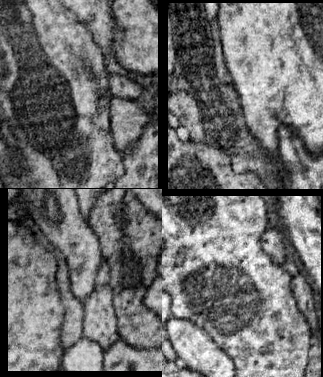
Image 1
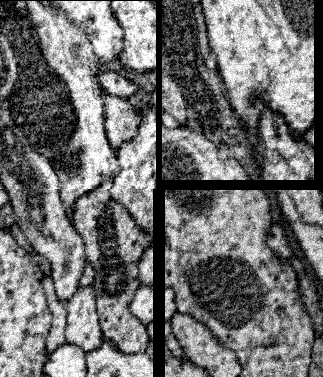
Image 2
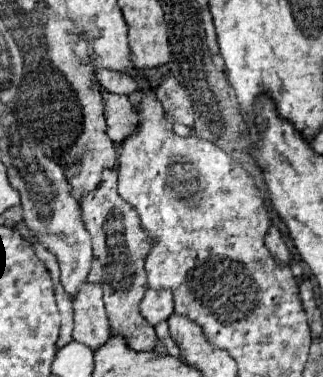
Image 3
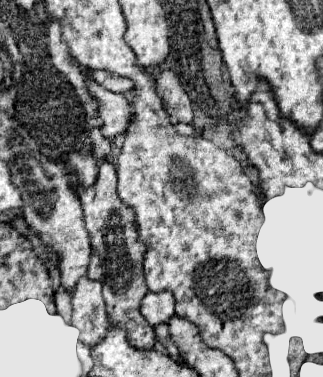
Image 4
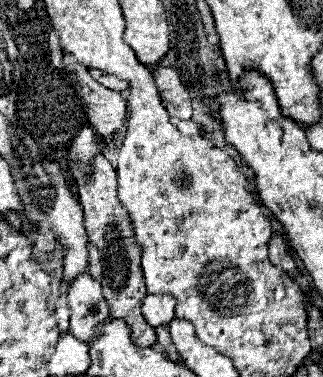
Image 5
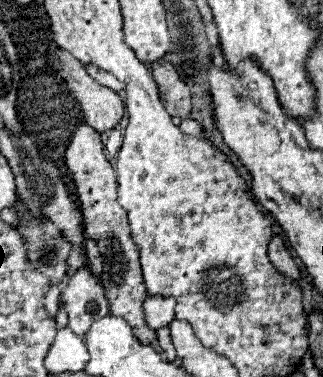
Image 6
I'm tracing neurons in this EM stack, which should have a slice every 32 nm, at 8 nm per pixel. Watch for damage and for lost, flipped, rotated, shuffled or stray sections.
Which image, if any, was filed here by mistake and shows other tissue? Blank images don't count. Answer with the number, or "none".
none

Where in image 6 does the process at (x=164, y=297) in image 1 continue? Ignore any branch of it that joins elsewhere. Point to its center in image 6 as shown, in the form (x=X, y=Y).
(x=159, y=312)

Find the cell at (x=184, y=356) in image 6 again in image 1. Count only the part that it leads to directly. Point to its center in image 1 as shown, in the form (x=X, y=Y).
(x=191, y=342)

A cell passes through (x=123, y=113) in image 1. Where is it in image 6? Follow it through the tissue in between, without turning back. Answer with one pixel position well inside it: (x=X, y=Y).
(x=103, y=108)

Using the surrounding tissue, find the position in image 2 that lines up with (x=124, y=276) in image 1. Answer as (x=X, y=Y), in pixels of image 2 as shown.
(x=108, y=283)

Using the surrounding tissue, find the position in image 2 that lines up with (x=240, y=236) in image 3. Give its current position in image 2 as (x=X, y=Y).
(x=243, y=237)

